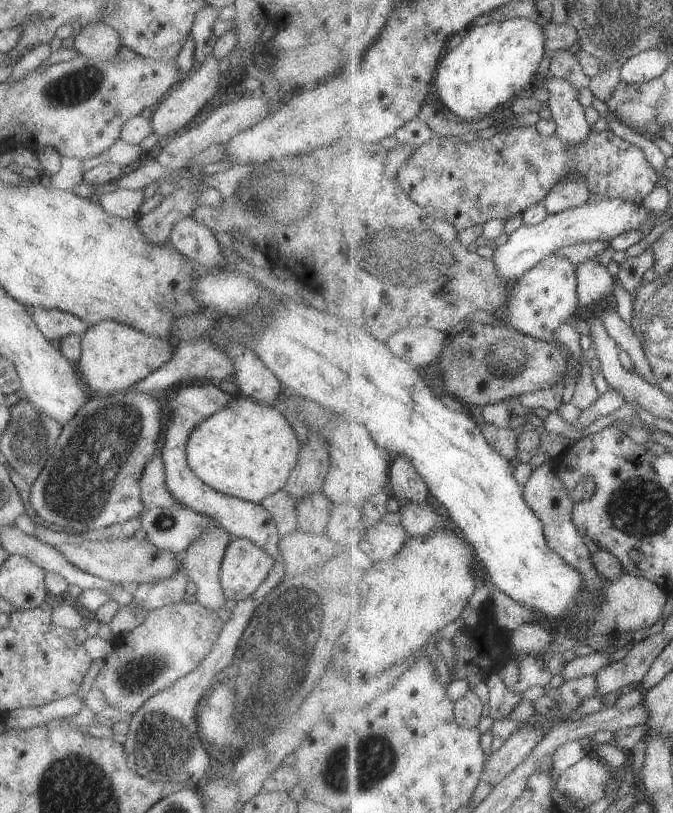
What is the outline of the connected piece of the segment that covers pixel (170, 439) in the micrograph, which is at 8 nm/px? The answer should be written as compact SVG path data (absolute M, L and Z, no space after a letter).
M191 382L169 390L166 398L169 424L165 428L165 438L163 438L160 456L164 468L163 478L165 479L166 489L174 497L177 504L208 516L219 524L223 530L226 530L231 537L246 538L253 545L263 549L273 559L271 570L267 573L265 580L249 596L254 601L259 600L261 596L267 594L267 590L271 590L283 578L284 564L278 551L277 540L279 536L276 524L270 514L259 503L224 495L201 482L191 472L185 458L185 445L191 429L194 429L204 418L210 417L211 414L216 413L223 405L226 405L231 396L213 386L212 383L198 384Z

